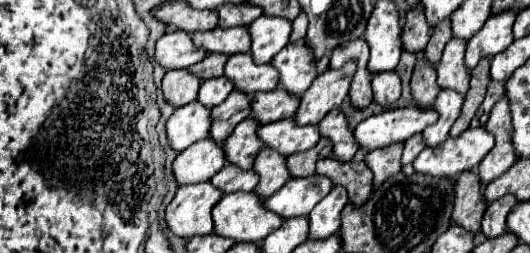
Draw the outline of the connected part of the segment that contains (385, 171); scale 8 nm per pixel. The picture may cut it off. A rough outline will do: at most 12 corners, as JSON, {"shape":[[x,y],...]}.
{"shape":[[402,143],[364,155],[374,173],[372,191],[400,173]]}

